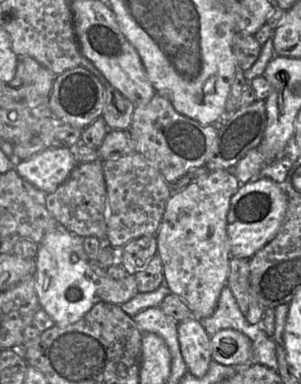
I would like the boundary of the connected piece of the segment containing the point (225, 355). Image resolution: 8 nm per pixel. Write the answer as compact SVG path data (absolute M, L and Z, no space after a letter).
M223 329L218 331L210 339L210 348L211 348L212 359L215 362L224 366L246 366L246 364L259 364L259 363L251 363L253 357L252 343L246 335L237 330Z

